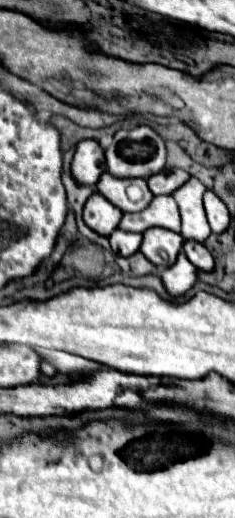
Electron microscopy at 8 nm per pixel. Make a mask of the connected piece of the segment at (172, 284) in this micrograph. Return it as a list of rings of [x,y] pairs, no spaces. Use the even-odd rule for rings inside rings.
[[[179,254],[177,262],[173,266],[159,272],[159,278],[161,278],[167,294],[173,298],[179,298],[195,284],[197,268],[187,260],[185,254]]]

